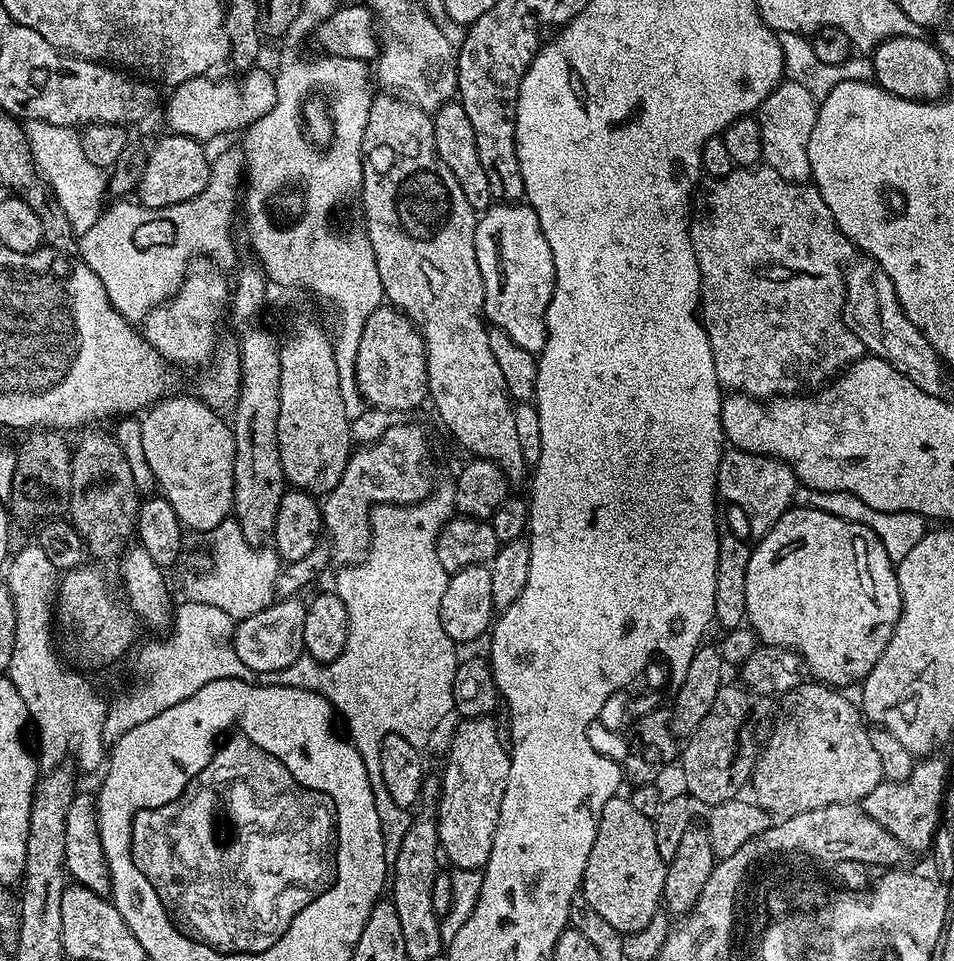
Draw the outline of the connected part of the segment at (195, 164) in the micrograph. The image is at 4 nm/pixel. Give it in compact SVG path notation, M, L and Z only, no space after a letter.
M165 134L143 157L144 169L138 187L138 200L146 208L165 208L186 202L202 190L210 171L210 156L204 153L205 145L192 137Z

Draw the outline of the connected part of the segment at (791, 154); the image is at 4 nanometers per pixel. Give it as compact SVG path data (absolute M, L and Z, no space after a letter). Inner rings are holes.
M789 79L781 81L759 106L756 117L762 130L761 157L787 181L807 183L811 177L807 148L818 108L819 103L809 90Z

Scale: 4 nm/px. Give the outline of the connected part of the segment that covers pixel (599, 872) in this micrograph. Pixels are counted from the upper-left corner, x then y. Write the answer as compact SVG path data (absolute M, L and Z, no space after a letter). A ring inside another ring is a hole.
M620 794L612 796L606 806L602 806L594 846L590 846L590 858L586 858L582 894L586 902L590 902L590 906L594 906L594 910L598 910L598 914L602 914L602 918L606 918L610 926L614 926L614 930L626 933L642 930L642 926L646 926L646 922L650 922L650 918L654 918L654 914L661 911L668 865L662 854L658 854L658 846L654 843L652 817L638 814L631 799L624 797L623 800L622 797Z

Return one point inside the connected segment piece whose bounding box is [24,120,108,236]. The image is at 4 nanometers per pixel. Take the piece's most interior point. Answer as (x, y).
(80, 187)

